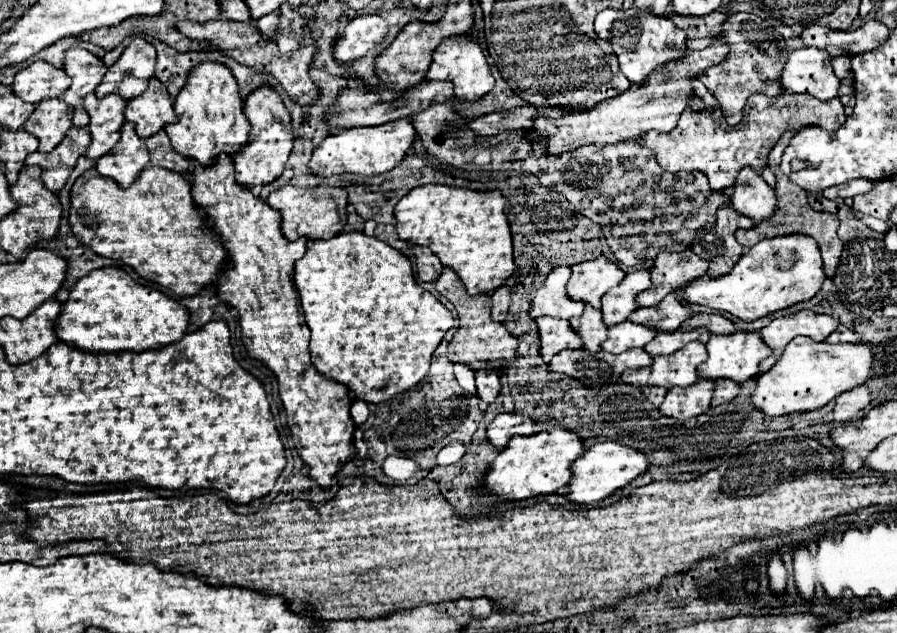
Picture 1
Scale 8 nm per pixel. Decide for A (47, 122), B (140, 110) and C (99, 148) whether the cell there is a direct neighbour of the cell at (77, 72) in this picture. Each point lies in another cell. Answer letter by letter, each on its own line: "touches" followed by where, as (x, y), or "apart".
A: touches (66, 103)
B: apart
C: touches (85, 96)

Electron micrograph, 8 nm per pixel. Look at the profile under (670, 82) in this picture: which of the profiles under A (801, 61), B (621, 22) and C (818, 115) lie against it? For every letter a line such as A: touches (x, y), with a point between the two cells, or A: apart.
A: apart
B: touches (658, 68)
C: touches (666, 131)

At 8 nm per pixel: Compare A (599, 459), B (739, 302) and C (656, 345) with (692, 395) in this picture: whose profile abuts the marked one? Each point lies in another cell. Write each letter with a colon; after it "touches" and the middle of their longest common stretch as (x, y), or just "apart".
A: apart
B: apart
C: apart

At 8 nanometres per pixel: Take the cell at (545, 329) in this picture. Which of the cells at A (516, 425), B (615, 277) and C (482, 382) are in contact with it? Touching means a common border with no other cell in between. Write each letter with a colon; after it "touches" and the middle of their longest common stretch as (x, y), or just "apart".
A: apart
B: apart
C: apart

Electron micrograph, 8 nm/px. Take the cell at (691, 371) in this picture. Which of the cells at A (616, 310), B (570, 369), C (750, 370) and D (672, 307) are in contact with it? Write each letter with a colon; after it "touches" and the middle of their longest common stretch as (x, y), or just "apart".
A: apart
B: touches (636, 367)
C: touches (703, 362)
D: apart

